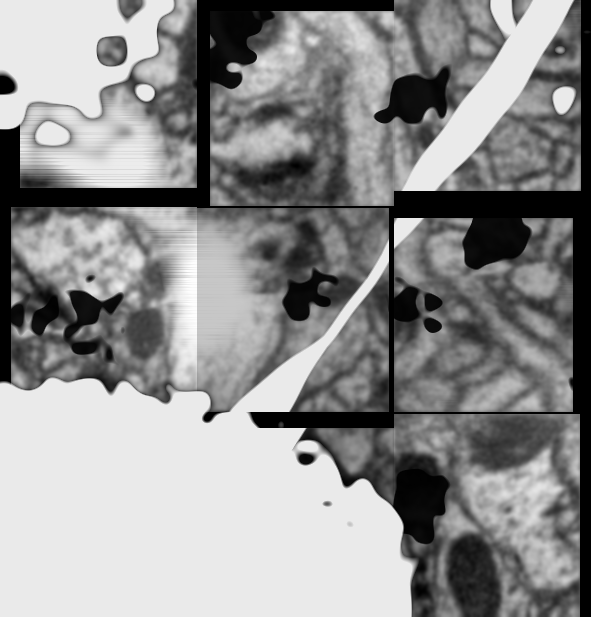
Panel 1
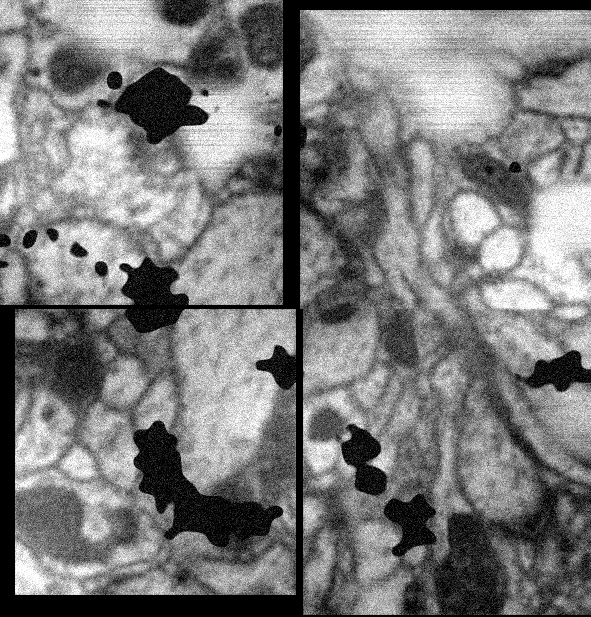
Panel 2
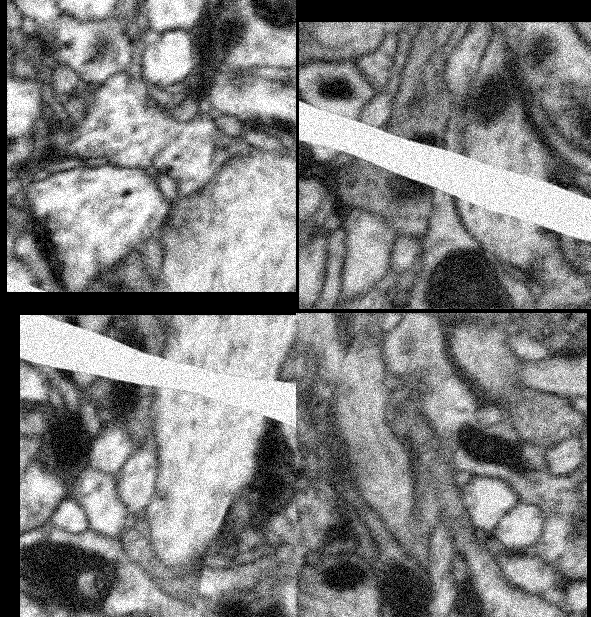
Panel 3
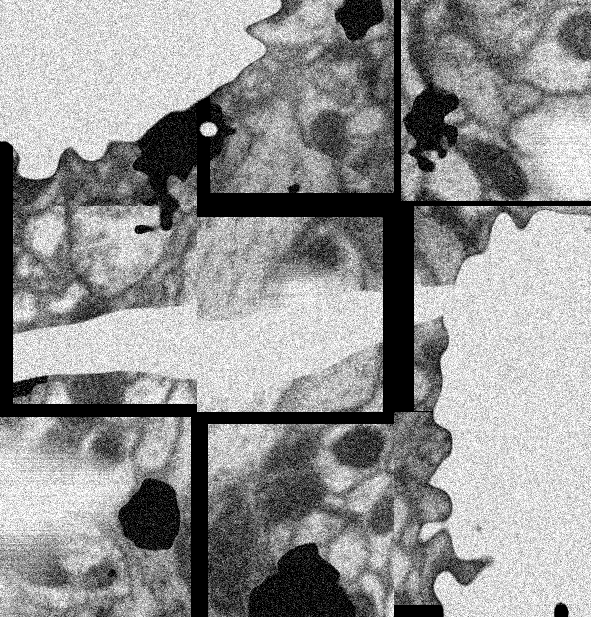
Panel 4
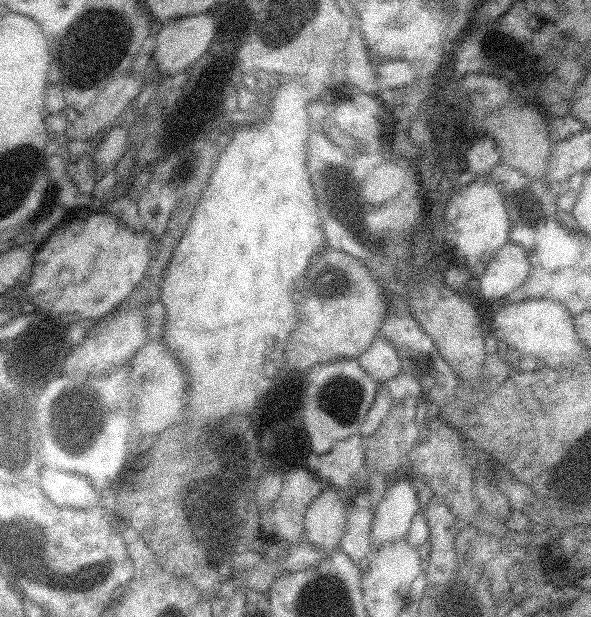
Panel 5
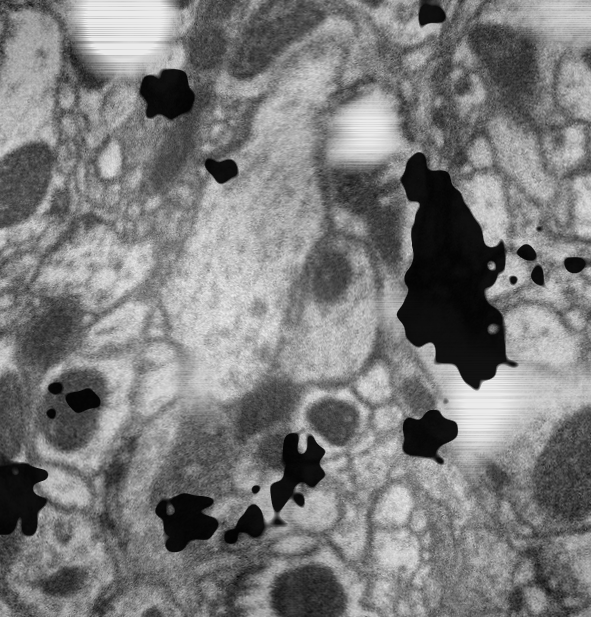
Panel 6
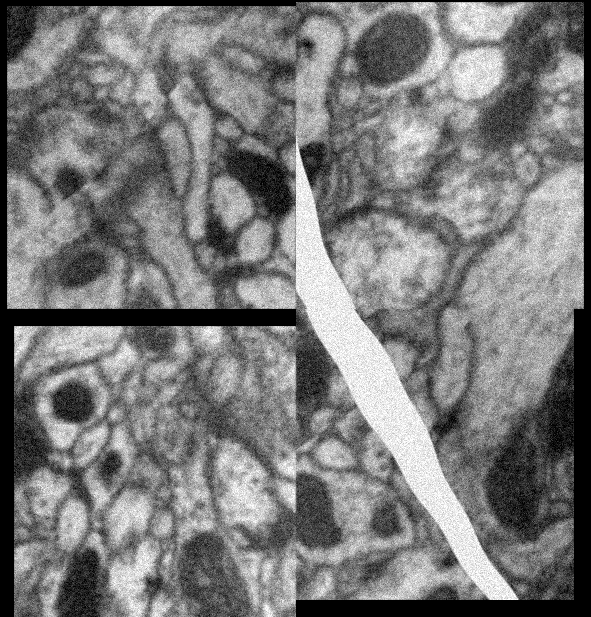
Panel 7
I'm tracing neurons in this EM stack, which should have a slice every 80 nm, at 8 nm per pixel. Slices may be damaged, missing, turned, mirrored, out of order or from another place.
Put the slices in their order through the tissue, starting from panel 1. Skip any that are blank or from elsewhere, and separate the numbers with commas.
1, 3, 2, 7, 4, 5, 6

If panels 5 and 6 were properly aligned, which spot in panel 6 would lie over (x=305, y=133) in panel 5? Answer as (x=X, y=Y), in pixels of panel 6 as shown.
(x=303, y=142)

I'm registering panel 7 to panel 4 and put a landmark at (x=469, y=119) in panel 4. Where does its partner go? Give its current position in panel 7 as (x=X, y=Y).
(x=247, y=139)

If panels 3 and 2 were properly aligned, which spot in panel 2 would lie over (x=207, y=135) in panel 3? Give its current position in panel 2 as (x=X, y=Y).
(x=196, y=188)

